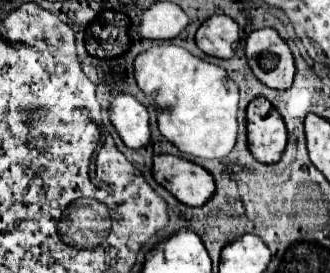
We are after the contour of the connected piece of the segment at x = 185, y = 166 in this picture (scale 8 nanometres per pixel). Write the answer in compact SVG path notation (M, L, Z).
M154 156L152 174L160 186L186 206L202 206L214 194L212 174L180 156Z

